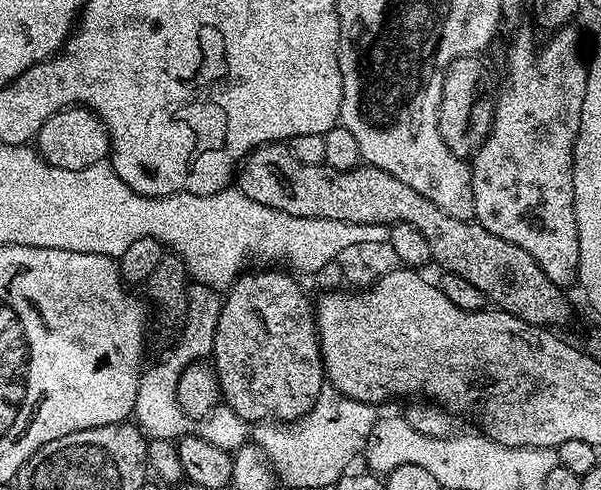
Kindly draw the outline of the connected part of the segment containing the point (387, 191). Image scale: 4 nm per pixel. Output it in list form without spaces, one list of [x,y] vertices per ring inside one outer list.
[[[272,143],[269,145],[260,145],[258,149],[247,154],[243,158],[237,170],[237,188],[245,195],[249,195],[249,199],[253,199],[257,203],[265,203],[265,207],[273,207],[277,211],[285,211],[289,215],[301,215],[302,217],[312,217],[313,219],[337,219],[345,223],[361,223],[362,225],[396,225],[397,223],[409,223],[409,227],[417,227],[417,231],[421,231],[429,243],[429,251],[431,259],[441,265],[447,275],[452,278],[464,277],[468,281],[471,289],[477,289],[483,293],[484,298],[494,308],[504,309],[509,315],[517,315],[517,319],[525,319],[525,323],[530,325],[541,325],[544,327],[559,327],[555,325],[563,325],[571,317],[571,301],[567,298],[568,294],[559,288],[557,283],[553,283],[553,279],[549,279],[549,275],[545,275],[545,271],[533,259],[533,255],[529,255],[529,251],[521,251],[521,247],[517,247],[517,243],[508,243],[506,239],[497,239],[497,235],[493,235],[493,231],[485,231],[485,227],[481,227],[478,221],[472,219],[453,219],[453,215],[441,211],[441,207],[437,207],[437,203],[429,203],[429,199],[425,199],[425,195],[417,195],[417,191],[413,191],[413,187],[409,187],[409,183],[401,183],[401,179],[397,179],[397,175],[389,175],[389,171],[381,171],[375,165],[366,163],[360,164],[357,169],[349,171],[341,171],[340,173],[333,167],[326,165],[318,165],[317,167],[305,167],[305,163],[300,163],[298,159],[293,159],[293,155],[289,155],[286,144]]]

